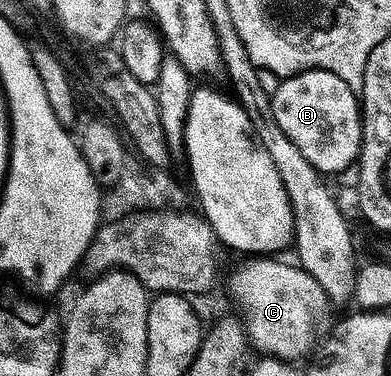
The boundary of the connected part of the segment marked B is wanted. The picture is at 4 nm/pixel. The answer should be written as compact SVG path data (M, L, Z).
M304 72L298 76L282 79L277 93L272 93L275 122L283 134L299 150L311 166L326 177L335 178L341 171L358 163L361 159L361 139L363 138L363 106L358 93L330 72Z

